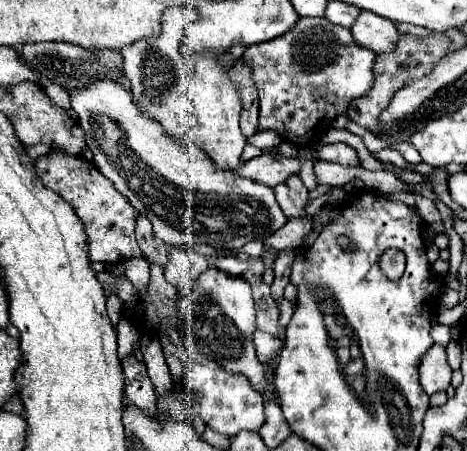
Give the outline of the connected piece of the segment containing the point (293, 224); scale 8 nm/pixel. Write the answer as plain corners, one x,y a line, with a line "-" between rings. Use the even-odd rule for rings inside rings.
290,219
282,229
278,229
274,235
270,235
264,241
264,255
262,255
262,263
264,263
264,273
262,280
267,285
271,285
274,280
274,257
276,253
280,253
282,249
286,249
288,245
300,245
304,235
312,229
312,221
308,219

